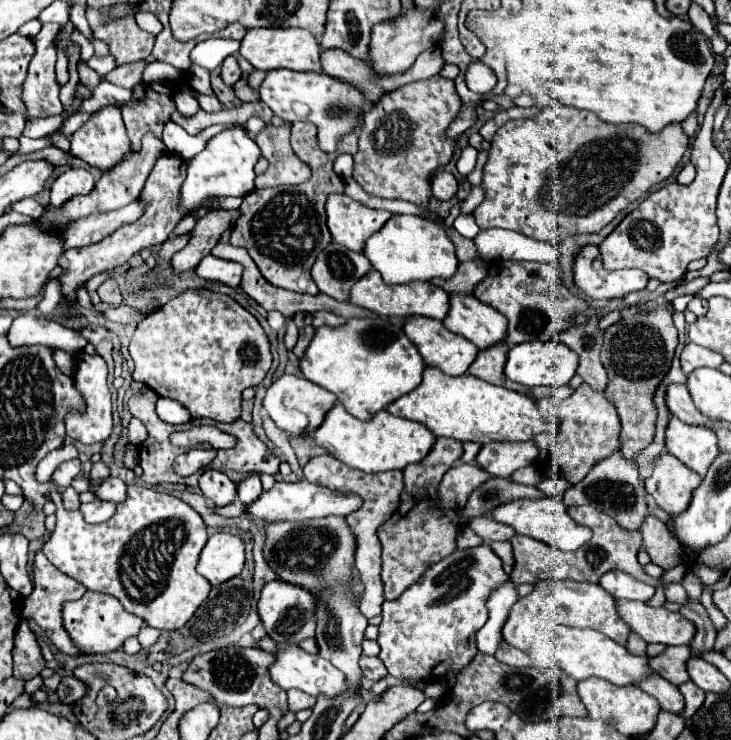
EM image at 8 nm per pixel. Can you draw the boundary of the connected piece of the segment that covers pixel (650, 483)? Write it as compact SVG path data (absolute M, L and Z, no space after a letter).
M661 452L653 462L651 480L645 480L645 492L669 514L681 514L689 504L689 494L701 484L701 476L689 470L669 452Z

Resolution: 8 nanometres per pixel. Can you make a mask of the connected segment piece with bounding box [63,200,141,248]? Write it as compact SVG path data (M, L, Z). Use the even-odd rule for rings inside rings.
M135 200L125 208L103 212L103 214L93 214L77 222L71 222L63 230L65 248L89 246L91 242L99 242L107 234L113 234L113 230L121 228L125 222L135 222L139 216L141 216L141 202Z

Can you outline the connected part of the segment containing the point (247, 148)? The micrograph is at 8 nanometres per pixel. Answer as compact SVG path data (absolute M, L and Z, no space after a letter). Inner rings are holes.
M233 124L229 128L225 128L223 132L219 132L217 136L213 136L205 150L195 154L189 164L187 164L187 178L179 188L179 204L187 210L195 210L195 206L201 206L207 196L209 198L223 198L223 196L245 196L249 192L253 192L255 184L255 172L253 166L257 164L257 160L261 158L261 150L255 144L255 140L251 140L247 136L247 130L239 124Z

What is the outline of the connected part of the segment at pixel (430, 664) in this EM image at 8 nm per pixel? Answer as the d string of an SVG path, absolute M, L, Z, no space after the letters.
M489 544L457 550L425 570L397 600L383 604L377 642L387 672L397 680L431 680L433 670L441 678L449 668L465 668L477 654L475 634L487 622L485 600L505 578L503 562Z

